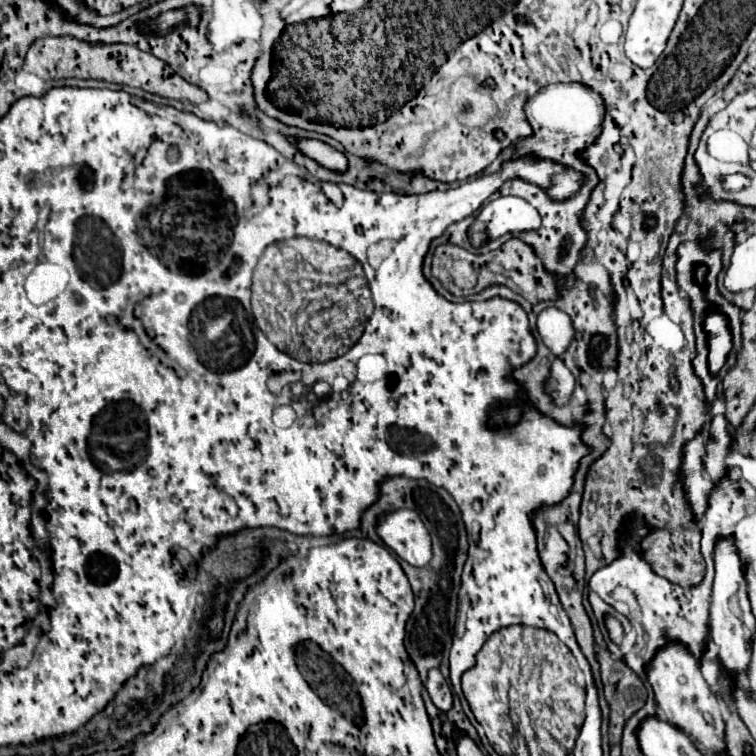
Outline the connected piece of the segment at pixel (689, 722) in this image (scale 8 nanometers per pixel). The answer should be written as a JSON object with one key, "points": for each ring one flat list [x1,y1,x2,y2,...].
{"points":[[671,642,657,652,657,656,647,664,647,676,655,692,655,702,663,710,663,716,669,724,683,730,695,742,703,744,711,754,725,752,725,724,721,718,719,702,711,694,707,682,701,676,701,668,691,656,691,652,679,644]]}

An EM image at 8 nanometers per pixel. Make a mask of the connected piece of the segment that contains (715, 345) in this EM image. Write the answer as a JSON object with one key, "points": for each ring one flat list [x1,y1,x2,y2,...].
{"points":[[711,308,703,328,709,336,709,368,711,368,711,374,717,374,731,352,729,320,723,314,719,314,715,308]]}

